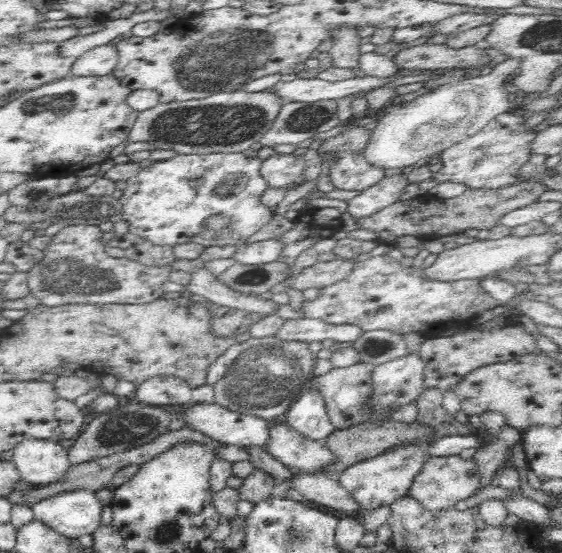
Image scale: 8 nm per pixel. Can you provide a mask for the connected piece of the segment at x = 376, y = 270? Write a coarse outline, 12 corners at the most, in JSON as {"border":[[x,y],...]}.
{"border":[[387,254],[300,311],[405,333],[468,321],[499,302],[479,279],[433,281]]}

